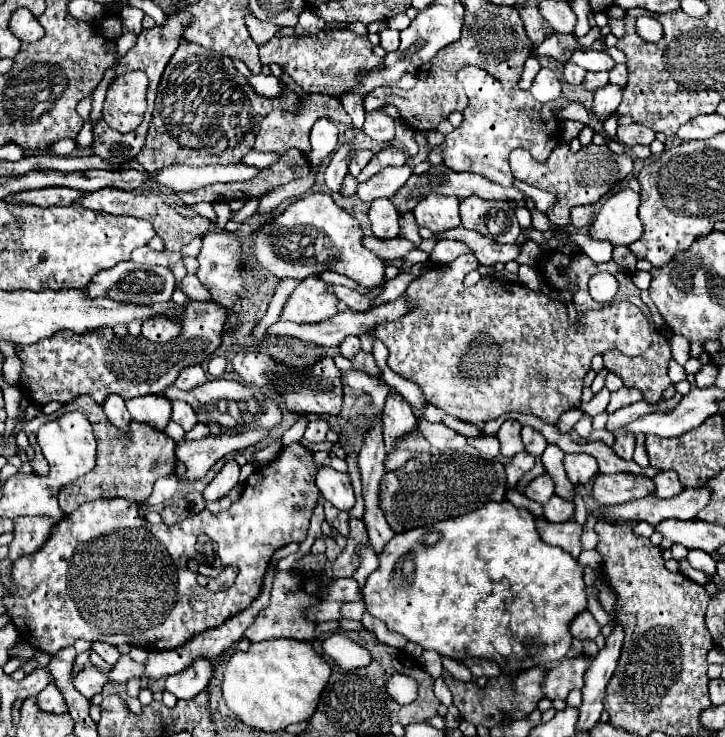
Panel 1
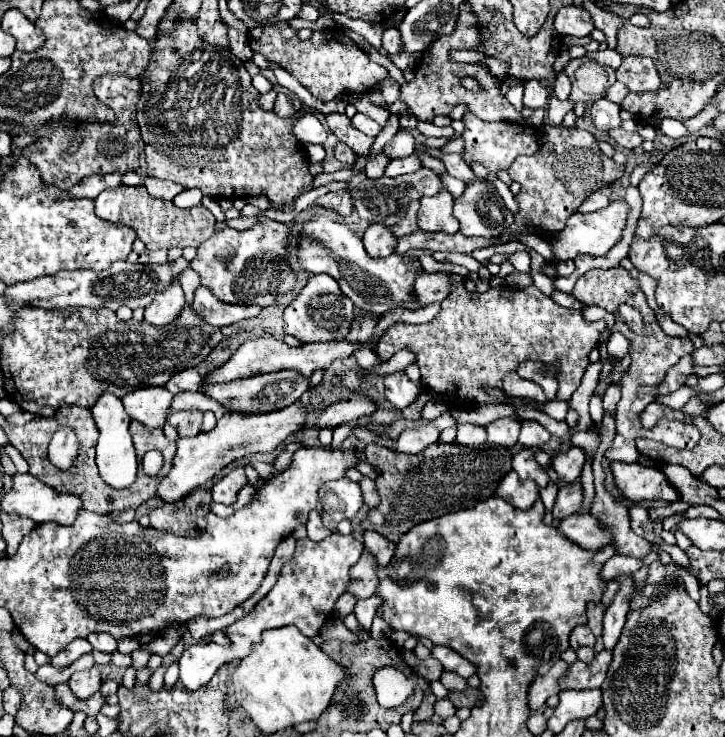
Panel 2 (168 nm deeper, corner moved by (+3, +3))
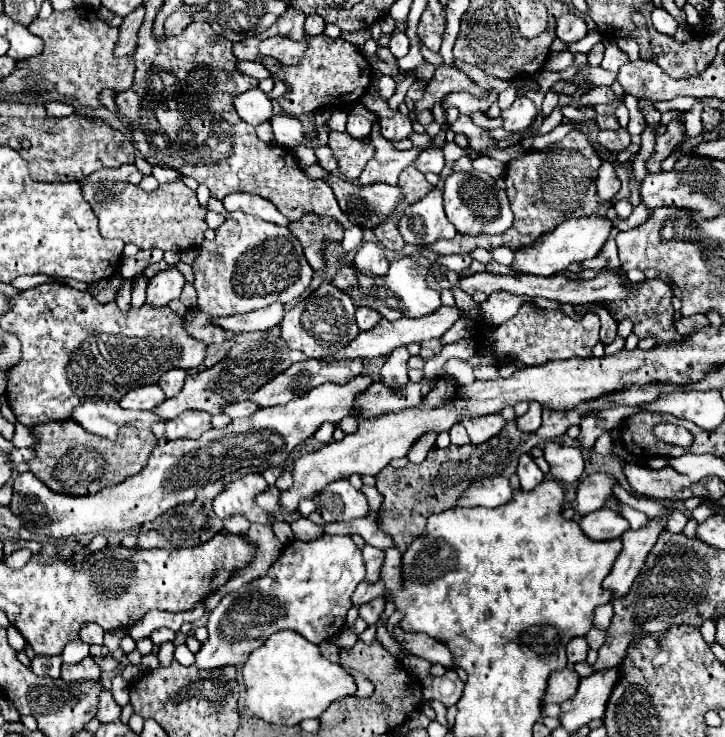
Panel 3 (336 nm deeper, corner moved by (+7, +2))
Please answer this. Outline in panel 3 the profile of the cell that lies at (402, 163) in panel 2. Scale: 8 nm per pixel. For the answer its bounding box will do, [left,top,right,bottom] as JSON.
[412,149,446,175]

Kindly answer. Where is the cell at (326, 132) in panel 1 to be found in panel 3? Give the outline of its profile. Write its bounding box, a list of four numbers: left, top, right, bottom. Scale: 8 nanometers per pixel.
[272,115,306,147]

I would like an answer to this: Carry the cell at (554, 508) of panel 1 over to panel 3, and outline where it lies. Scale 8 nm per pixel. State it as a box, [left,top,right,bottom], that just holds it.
[574,473,614,515]

